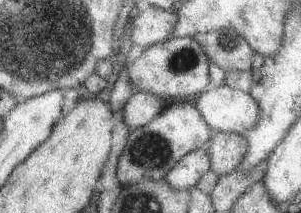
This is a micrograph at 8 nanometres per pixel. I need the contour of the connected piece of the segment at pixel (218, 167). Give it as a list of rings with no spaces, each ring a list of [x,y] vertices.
[[[214,131],[210,139],[202,145],[210,159],[210,171],[222,175],[232,173],[244,157],[246,141],[236,133],[218,133]]]

